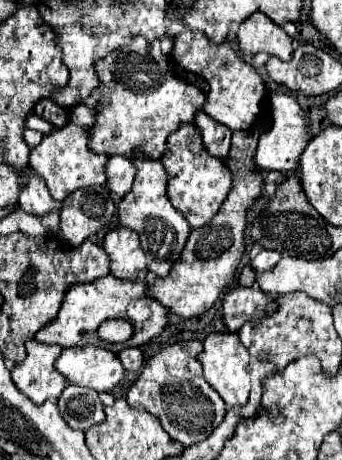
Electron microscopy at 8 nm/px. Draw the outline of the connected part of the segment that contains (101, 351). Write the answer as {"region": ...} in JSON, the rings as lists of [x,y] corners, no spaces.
{"region":[[[97,346],[63,348],[55,368],[69,380],[97,392],[109,392],[125,374],[115,352]]]}

